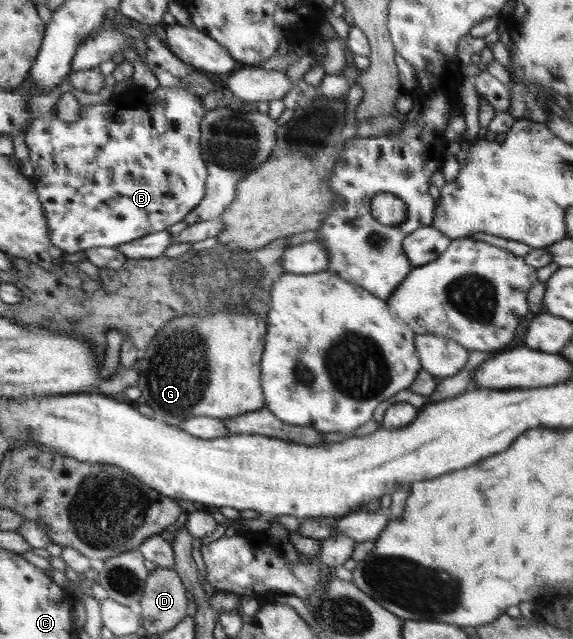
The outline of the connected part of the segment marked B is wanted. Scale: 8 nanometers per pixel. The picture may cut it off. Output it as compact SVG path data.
M157 86L150 92L144 92L139 101L129 102L121 96L114 96L107 104L80 106L80 118L73 123L61 121L55 115L36 118L31 122L26 131L26 144L29 148L29 157L33 163L34 177L36 178L39 197L42 207L45 208L46 219L49 221L50 242L66 254L85 251L92 247L115 247L123 243L145 237L153 232L166 230L167 227L179 221L197 207L197 204L205 196L208 169L200 150L200 123L205 117L206 110L203 108L203 98L200 98L193 88L181 86L163 87Z

